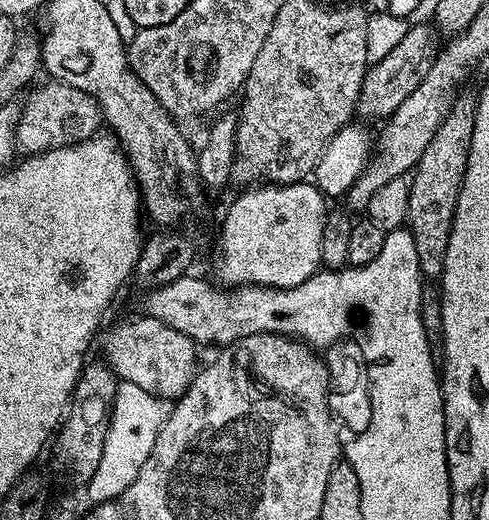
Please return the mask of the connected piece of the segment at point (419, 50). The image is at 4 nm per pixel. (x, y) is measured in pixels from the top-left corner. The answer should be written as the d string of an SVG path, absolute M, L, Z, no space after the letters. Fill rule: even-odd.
M414 22L410 25L407 33L403 33L403 41L399 41L399 45L395 45L395 49L387 53L387 57L376 60L365 72L365 80L357 102L358 116L378 121L388 119L395 113L395 109L399 109L399 105L403 105L405 98L421 84L423 77L427 77L427 69L431 69L439 50L439 35L428 22L426 23Z

